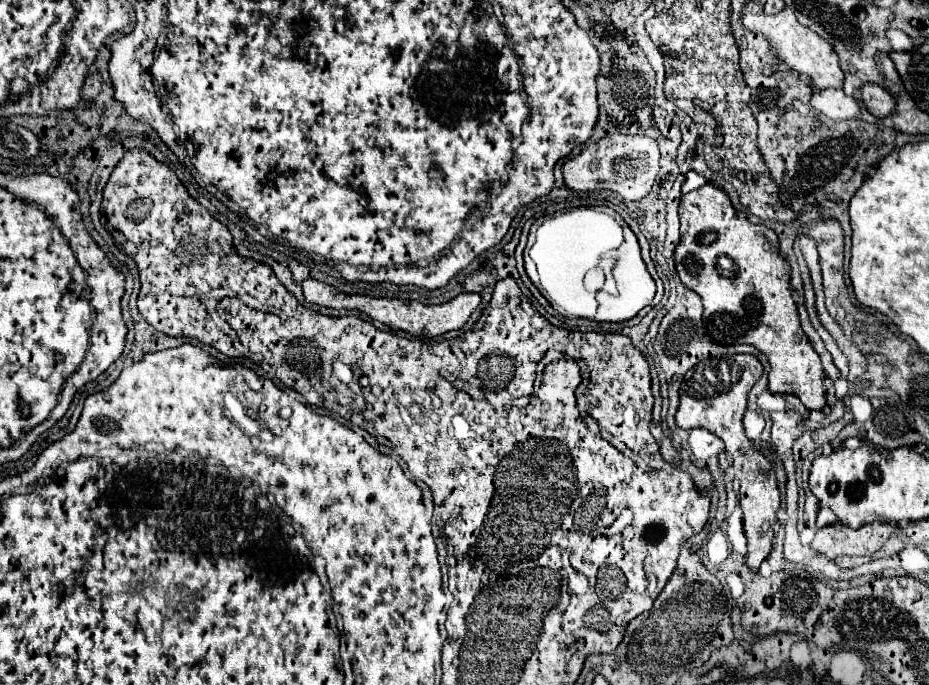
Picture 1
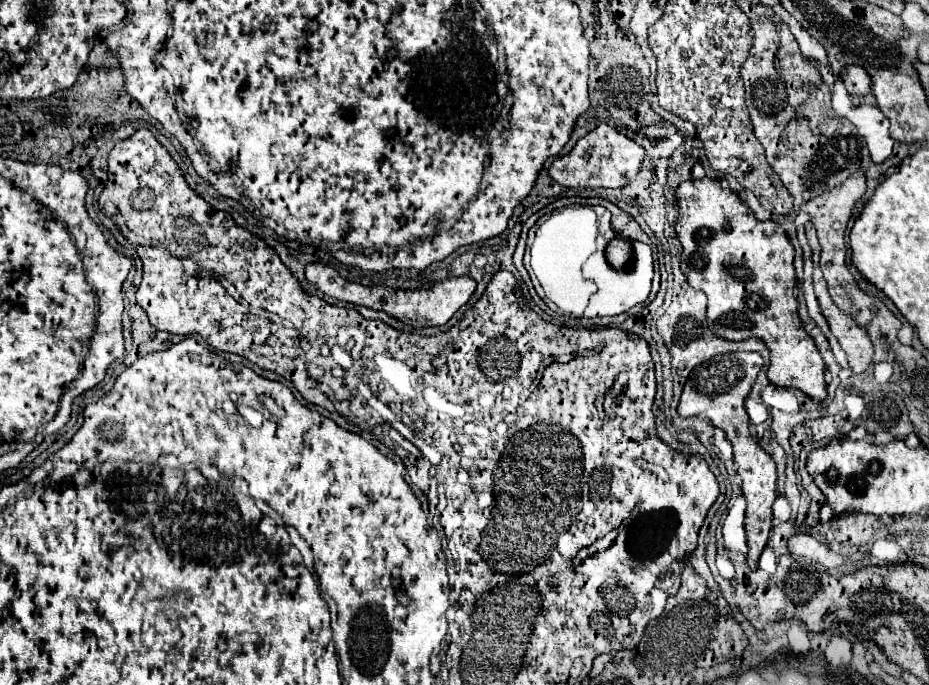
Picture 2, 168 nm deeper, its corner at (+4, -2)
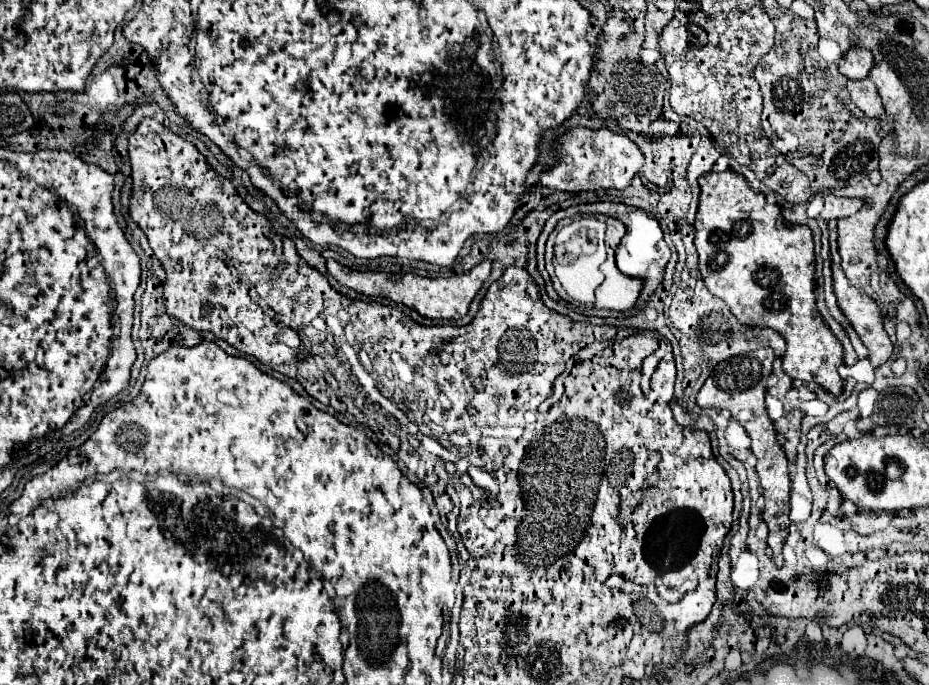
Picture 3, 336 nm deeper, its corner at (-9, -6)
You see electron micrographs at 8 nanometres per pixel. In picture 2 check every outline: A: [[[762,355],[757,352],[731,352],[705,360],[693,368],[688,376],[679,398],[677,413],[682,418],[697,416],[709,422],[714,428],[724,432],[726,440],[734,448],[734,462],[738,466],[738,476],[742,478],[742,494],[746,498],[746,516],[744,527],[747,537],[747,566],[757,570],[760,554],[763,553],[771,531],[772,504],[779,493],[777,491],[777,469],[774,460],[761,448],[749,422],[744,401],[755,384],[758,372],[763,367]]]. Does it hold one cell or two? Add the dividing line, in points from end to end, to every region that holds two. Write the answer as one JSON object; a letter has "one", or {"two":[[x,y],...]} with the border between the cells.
{"A":"one"}

